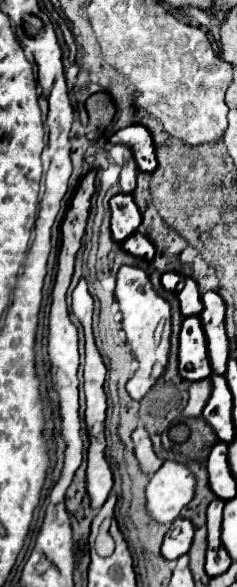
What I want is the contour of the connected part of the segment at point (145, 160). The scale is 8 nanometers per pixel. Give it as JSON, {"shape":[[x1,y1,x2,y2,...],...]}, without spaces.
{"shape":[[141,124,127,126,127,128,119,130,119,132,115,132,109,138,109,142,129,146,133,150,133,154,135,154,135,162,137,162,139,170,153,172,157,168,153,138,151,138,151,132,145,126,141,126]]}

